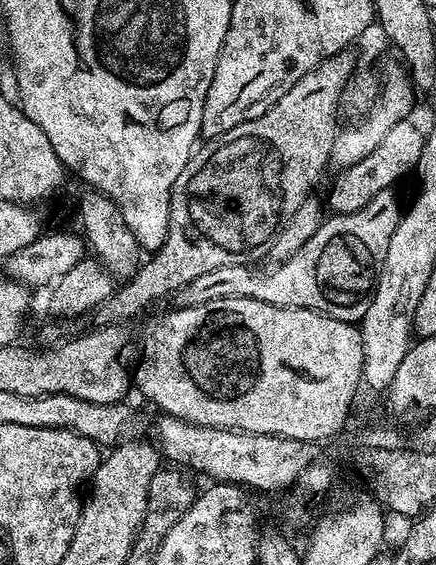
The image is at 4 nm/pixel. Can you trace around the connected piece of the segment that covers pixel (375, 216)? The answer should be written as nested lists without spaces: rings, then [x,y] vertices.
[[[397,189],[380,192],[367,206],[351,214],[334,214],[287,262],[271,265],[271,270],[250,266],[216,268],[186,287],[185,297],[197,304],[217,298],[255,298],[277,306],[315,310],[341,322],[361,323],[374,294],[378,273],[384,264],[388,242],[404,211]]]

